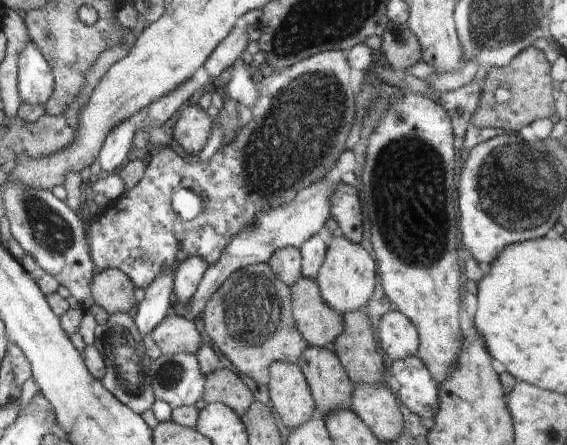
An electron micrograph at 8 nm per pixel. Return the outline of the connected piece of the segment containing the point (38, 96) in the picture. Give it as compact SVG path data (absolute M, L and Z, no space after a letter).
M34 43L18 56L17 91L22 102L46 104L54 92L52 69Z

